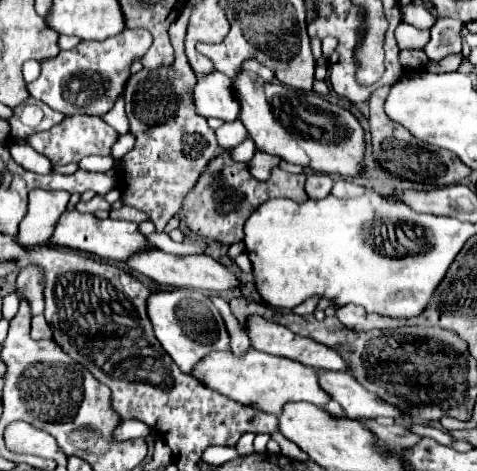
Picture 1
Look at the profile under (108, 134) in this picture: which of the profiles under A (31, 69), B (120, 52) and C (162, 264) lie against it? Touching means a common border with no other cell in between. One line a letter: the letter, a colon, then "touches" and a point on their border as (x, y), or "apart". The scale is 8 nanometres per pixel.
A: apart
B: touches (85, 114)
C: apart

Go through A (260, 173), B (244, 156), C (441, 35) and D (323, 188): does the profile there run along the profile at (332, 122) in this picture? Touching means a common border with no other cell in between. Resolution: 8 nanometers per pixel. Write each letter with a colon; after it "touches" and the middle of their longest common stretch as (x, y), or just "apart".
A: touches (269, 153)
B: touches (253, 141)
C: apart
D: touches (321, 172)

